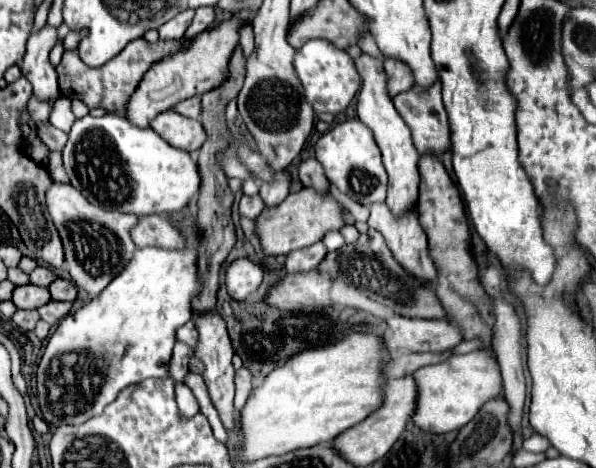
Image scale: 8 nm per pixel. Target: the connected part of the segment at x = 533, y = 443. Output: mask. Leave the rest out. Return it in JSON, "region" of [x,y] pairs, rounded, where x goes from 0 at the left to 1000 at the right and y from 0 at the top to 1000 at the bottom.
{"region":[[[894,927],[891,936],[878,940],[878,957],[881,957],[884,966],[914,966],[914,962],[921,957],[921,944],[918,944],[918,936],[911,936],[908,927]]]}

